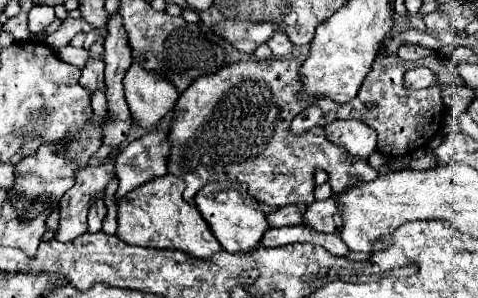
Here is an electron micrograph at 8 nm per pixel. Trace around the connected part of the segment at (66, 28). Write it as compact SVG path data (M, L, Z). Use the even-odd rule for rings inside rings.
M66 18L60 25L60 27L52 34L50 34L45 43L52 47L54 50L69 45L71 39L79 32L88 33L93 28L84 19Z

